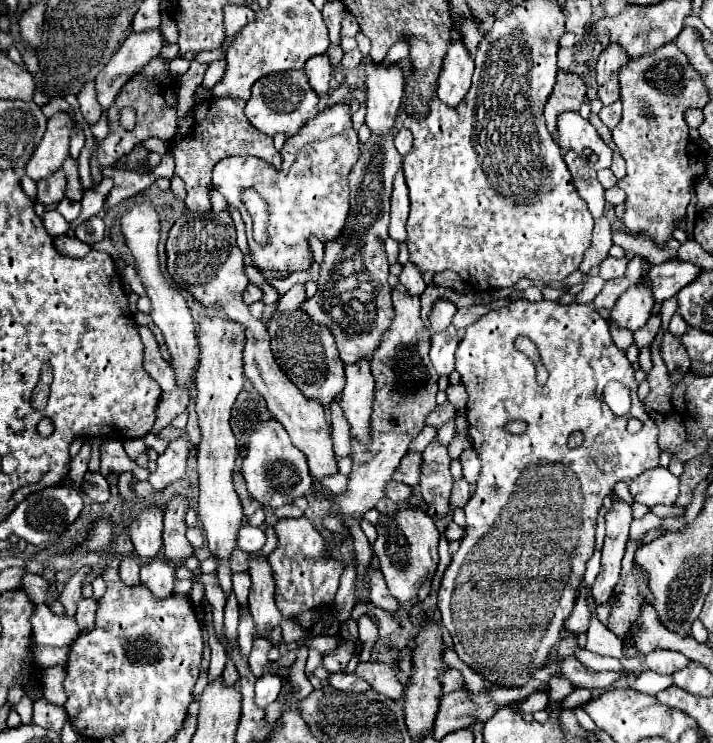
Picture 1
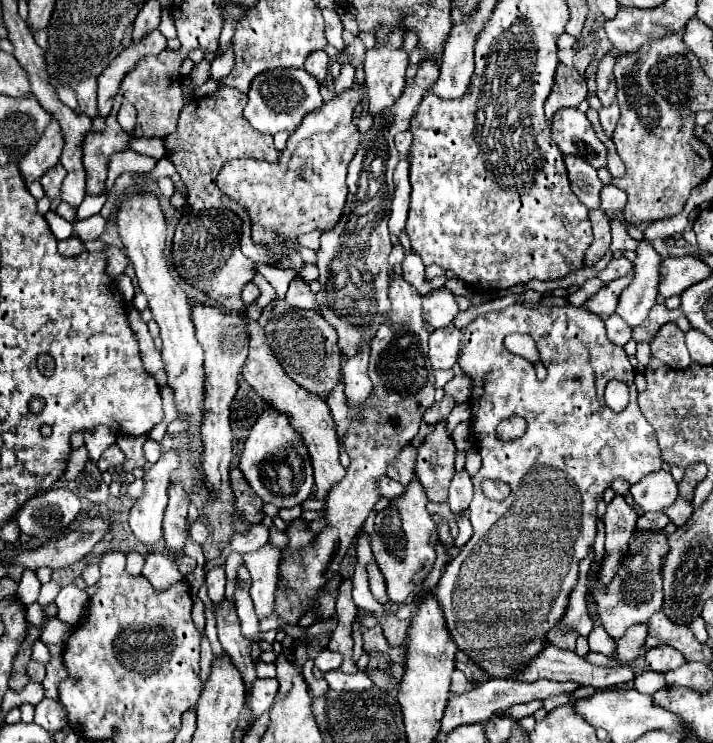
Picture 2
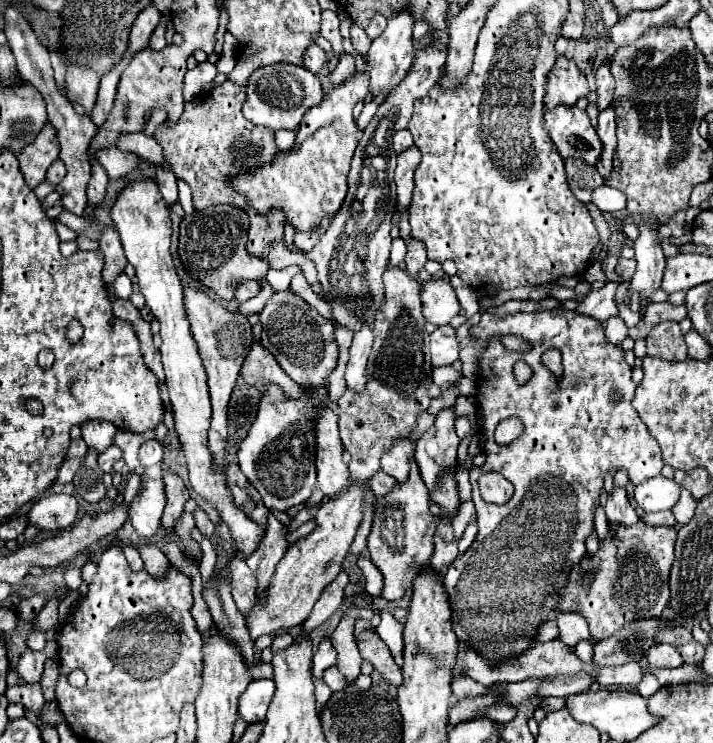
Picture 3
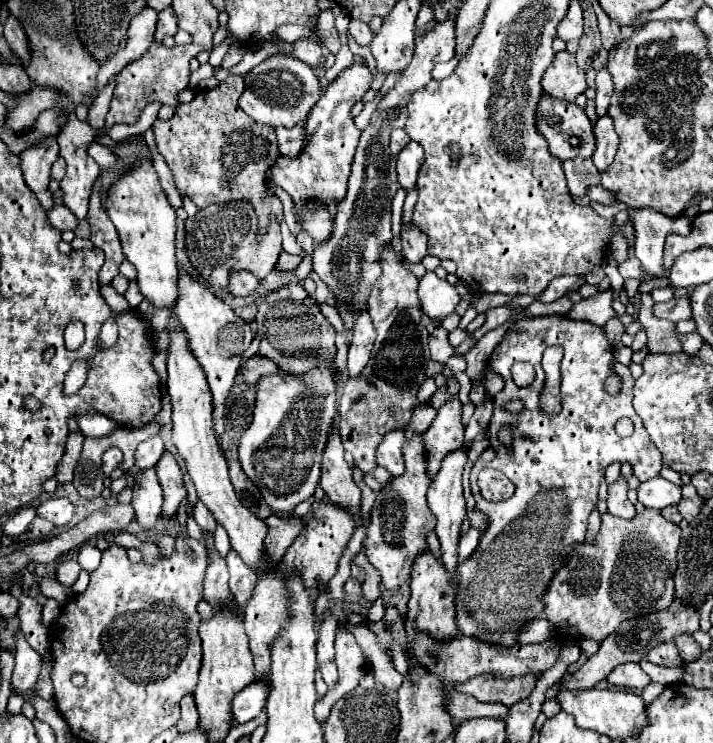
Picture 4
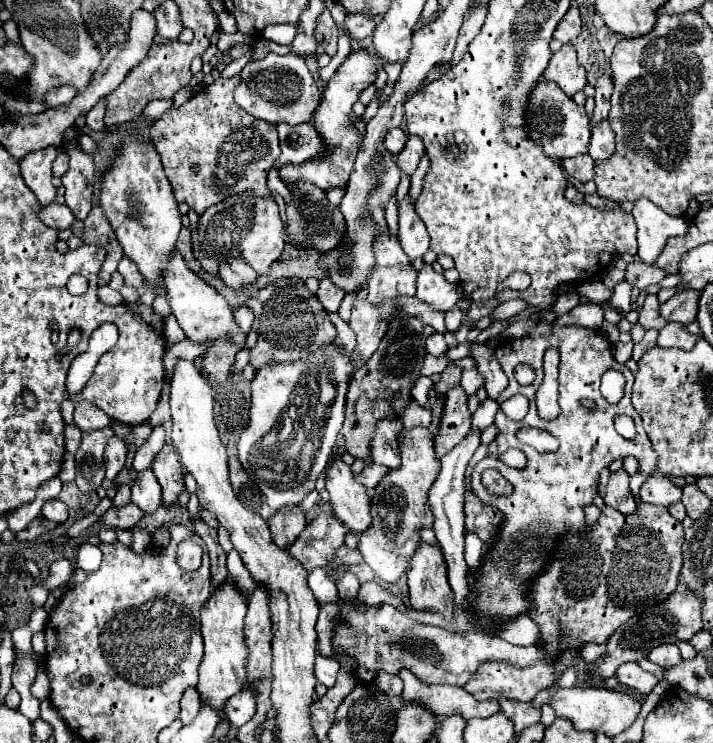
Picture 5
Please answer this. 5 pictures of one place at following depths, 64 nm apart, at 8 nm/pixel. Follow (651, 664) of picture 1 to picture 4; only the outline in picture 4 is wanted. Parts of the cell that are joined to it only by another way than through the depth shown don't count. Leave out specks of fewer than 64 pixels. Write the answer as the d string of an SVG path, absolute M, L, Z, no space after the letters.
M664 642L660 646L654 646L648 652L648 660L658 666L682 666L682 658L674 646L674 642Z

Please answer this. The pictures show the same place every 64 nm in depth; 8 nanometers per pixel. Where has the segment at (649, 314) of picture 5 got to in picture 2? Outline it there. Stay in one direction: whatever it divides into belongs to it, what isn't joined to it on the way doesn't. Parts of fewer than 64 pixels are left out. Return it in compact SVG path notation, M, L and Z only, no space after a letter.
M668 322L658 330L650 348L652 354L666 362L672 370L684 370L690 366L690 354L684 344L684 334L676 328L674 322Z

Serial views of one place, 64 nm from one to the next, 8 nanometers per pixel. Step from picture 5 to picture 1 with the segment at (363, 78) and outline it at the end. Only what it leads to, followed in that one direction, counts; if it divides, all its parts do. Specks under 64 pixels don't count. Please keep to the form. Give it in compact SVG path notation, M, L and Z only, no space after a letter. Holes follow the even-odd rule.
M346 102L334 104L308 120L300 134L290 136L282 148L282 166L274 168L268 162L252 156L222 158L212 170L212 186L226 198L226 202L242 214L252 264L258 270L302 272L312 266L312 252L308 238L316 236L322 244L336 240L348 218L350 190L348 174L360 158L358 134L352 128L350 108ZM242 188L254 188L270 206L268 246L260 246L252 238L252 218L240 202Z

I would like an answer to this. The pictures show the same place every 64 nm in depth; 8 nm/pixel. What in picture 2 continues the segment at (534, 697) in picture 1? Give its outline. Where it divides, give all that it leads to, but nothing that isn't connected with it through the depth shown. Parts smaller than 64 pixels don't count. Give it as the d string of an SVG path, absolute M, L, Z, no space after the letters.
M532 700L532 702L526 702L526 704L518 704L518 706L512 706L512 710L504 712L504 714L512 714L512 718L524 718L524 716L532 716L536 710L542 708L542 700Z

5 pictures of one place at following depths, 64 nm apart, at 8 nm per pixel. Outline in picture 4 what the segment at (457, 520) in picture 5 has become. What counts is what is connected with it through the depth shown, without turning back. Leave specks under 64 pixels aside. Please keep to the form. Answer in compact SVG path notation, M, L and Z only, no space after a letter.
M460 446L460 450L456 450L456 454L448 454L448 458L444 458L440 472L436 474L436 478L430 484L430 490L426 494L428 498L428 506L436 516L436 536L440 540L440 550L442 550L442 564L446 566L446 570L450 574L454 574L456 562L458 562L458 538L460 538L460 524L466 516L466 502L462 496L462 470L466 466L466 446Z

